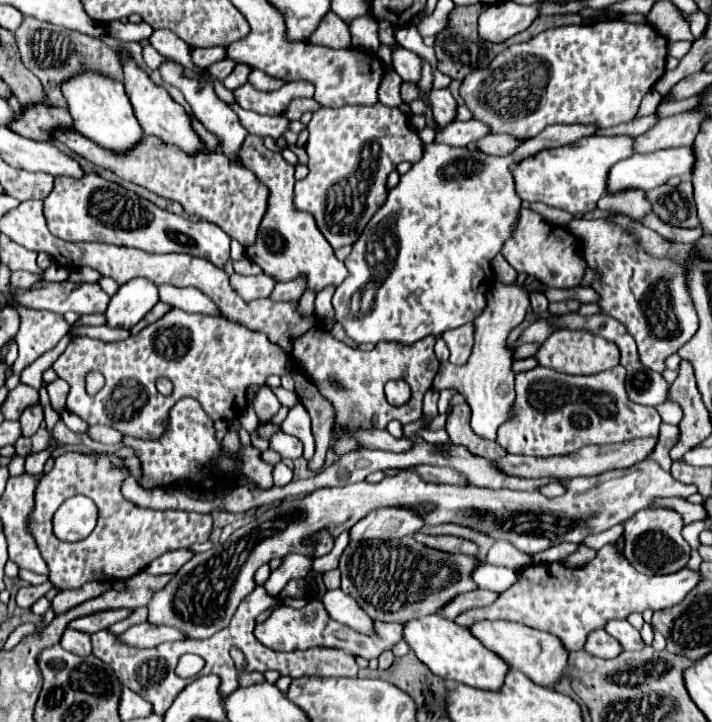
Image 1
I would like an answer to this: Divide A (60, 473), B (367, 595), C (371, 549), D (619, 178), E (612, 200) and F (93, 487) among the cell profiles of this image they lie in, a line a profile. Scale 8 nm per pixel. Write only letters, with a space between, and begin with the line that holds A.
A F
B C
D
E

